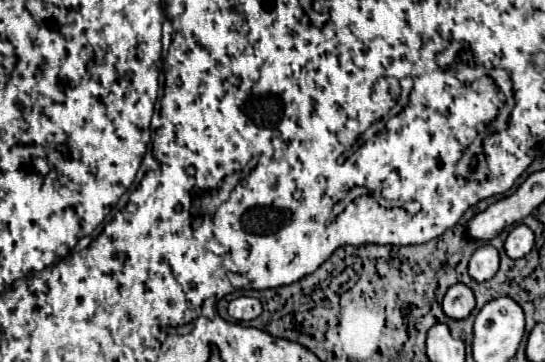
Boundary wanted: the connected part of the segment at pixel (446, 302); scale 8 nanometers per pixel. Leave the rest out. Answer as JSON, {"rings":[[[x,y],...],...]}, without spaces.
{"rings":[[[457,283],[449,287],[445,299],[443,299],[443,311],[451,319],[465,319],[475,307],[475,295],[465,283]]]}

